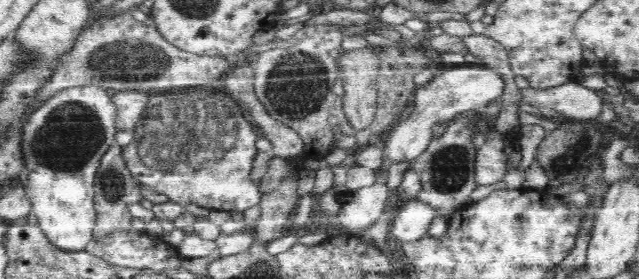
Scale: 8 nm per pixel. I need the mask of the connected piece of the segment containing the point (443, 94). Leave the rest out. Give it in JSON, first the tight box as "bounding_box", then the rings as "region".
{"bounding_box":[383,63,506,165],"region":[[[464,63],[454,65],[452,69],[446,69],[446,71],[436,69],[431,81],[425,86],[417,87],[414,109],[409,117],[403,122],[397,121],[387,132],[388,135],[383,135],[384,156],[390,158],[390,165],[402,160],[410,162],[420,157],[428,149],[434,137],[432,134],[434,125],[444,125],[446,121],[454,119],[458,113],[464,113],[470,109],[482,109],[490,101],[498,99],[504,89],[506,89],[504,79],[487,66]]]}

